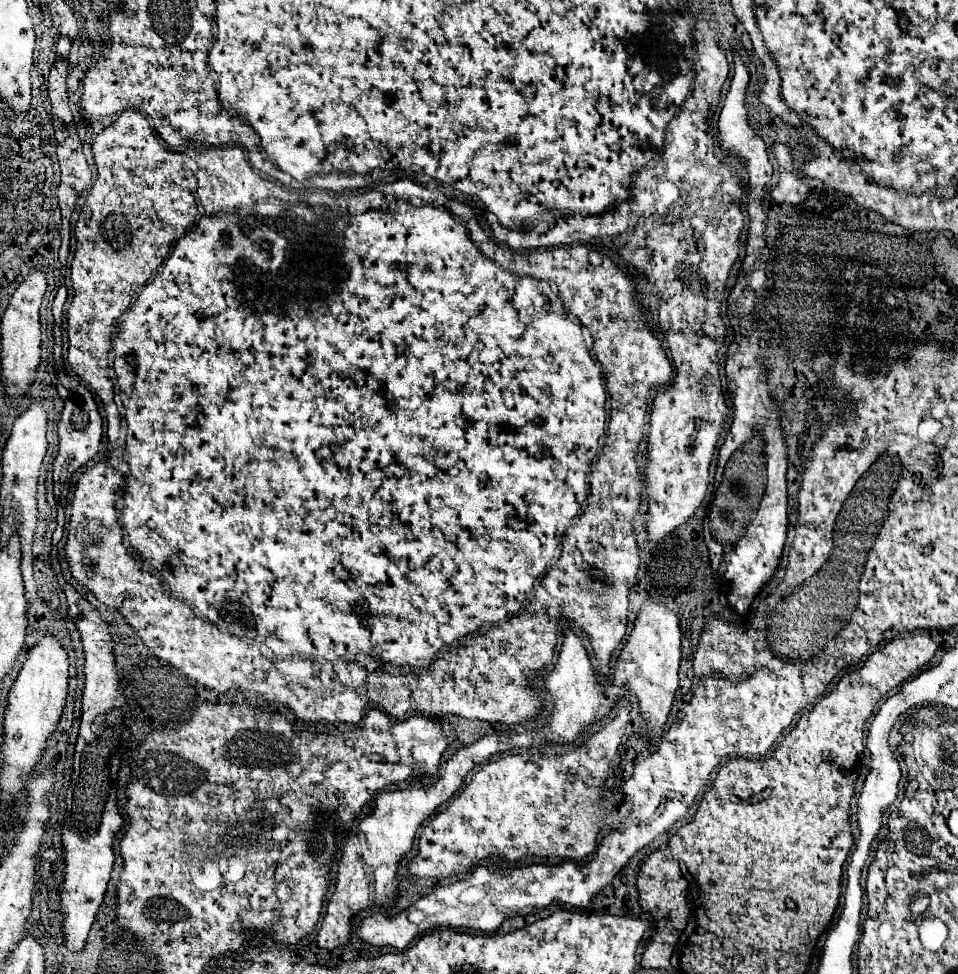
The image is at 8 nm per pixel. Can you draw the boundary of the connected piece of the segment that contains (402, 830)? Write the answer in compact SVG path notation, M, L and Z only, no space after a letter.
M450 760L444 764L444 772L432 786L415 789L406 788L396 792L382 792L378 794L372 812L364 818L364 826L360 826L360 832L352 832L346 836L342 856L338 860L338 876L334 894L330 896L326 904L326 916L322 922L322 928L318 932L318 946L334 950L336 946L342 946L348 942L350 936L350 918L374 904L382 904L390 908L396 898L396 870L400 858L412 848L416 826L426 820L426 814L432 814L436 810L436 804L442 804L442 800L448 800L464 780L464 772L450 770Z

